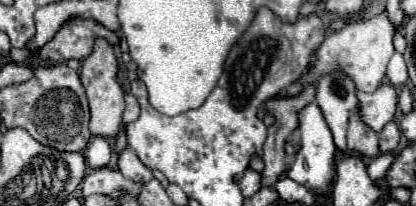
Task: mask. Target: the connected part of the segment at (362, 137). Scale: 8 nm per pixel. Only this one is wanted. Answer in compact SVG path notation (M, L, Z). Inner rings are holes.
M354 111L348 125L348 151L360 153L364 157L376 157L378 151L378 133L372 131L362 119L360 111Z

